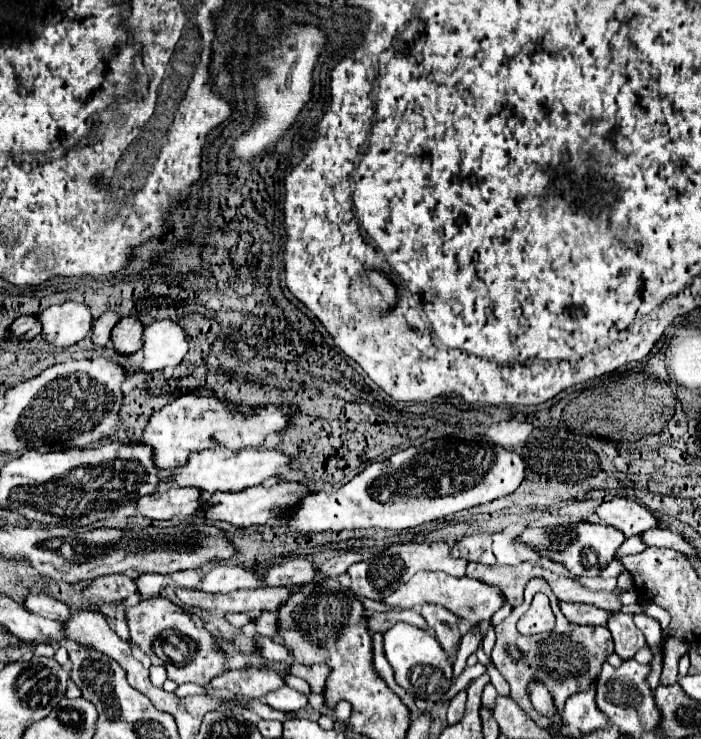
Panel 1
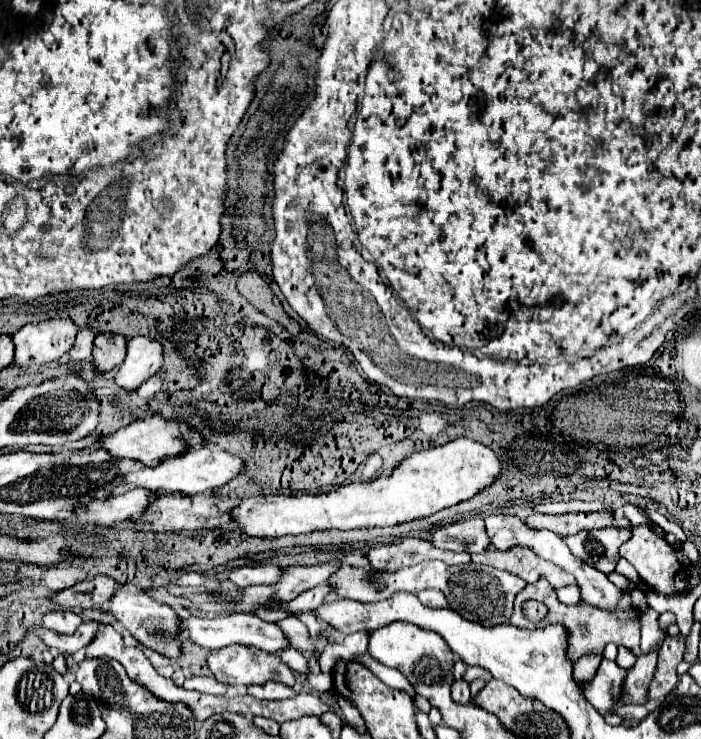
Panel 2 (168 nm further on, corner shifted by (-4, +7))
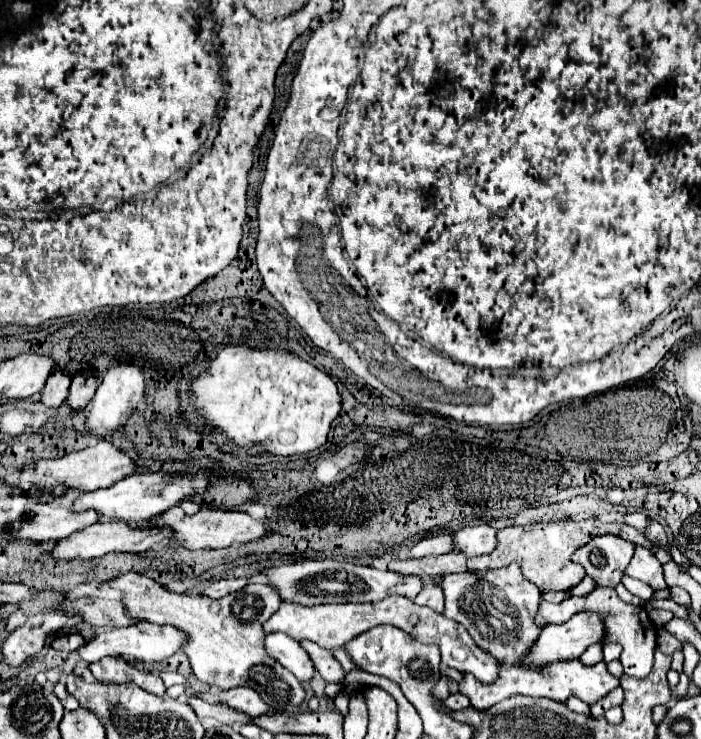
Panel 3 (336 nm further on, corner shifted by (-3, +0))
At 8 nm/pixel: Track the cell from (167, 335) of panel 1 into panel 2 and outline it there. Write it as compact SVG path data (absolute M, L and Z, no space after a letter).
M134 337L126 345L126 359L116 371L114 383L126 391L136 391L162 365L162 345L148 337Z

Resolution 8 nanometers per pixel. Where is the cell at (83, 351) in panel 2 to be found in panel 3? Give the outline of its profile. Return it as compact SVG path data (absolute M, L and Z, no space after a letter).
M57 368L47 380L47 386L41 394L41 400L51 408L59 406L67 398L67 388L71 386L71 380L73 380L73 376L67 368Z

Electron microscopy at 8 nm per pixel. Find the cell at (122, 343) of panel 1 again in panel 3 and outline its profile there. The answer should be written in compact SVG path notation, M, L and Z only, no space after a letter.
M93 368L79 372L71 382L67 404L71 408L85 408L89 404L89 400L93 398L95 388L97 388L97 376L93 374Z

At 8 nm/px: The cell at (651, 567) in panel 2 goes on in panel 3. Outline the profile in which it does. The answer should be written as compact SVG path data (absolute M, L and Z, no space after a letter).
M635 546L635 556L631 558L629 566L625 568L625 574L647 582L653 590L665 590L667 588L661 562L645 546Z

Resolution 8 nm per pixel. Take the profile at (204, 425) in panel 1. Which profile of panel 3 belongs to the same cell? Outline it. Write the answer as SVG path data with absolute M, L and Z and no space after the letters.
M99 440L93 448L85 448L79 452L65 454L63 458L55 460L39 460L35 470L25 468L19 476L17 486L23 490L29 490L31 486L37 488L49 488L53 496L61 496L63 488L81 488L85 492L93 492L97 488L107 488L115 484L115 480L123 480L127 476L133 476L137 472L137 464L133 458L129 458L121 448L111 444L109 440Z

